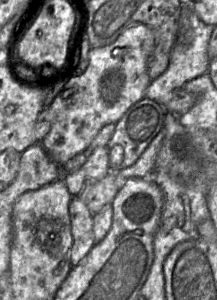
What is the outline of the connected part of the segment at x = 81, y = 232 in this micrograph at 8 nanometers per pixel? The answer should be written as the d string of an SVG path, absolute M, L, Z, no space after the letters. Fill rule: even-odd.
M78 196L69 203L72 246L69 253L72 267L76 266L96 244L93 231L93 214Z

